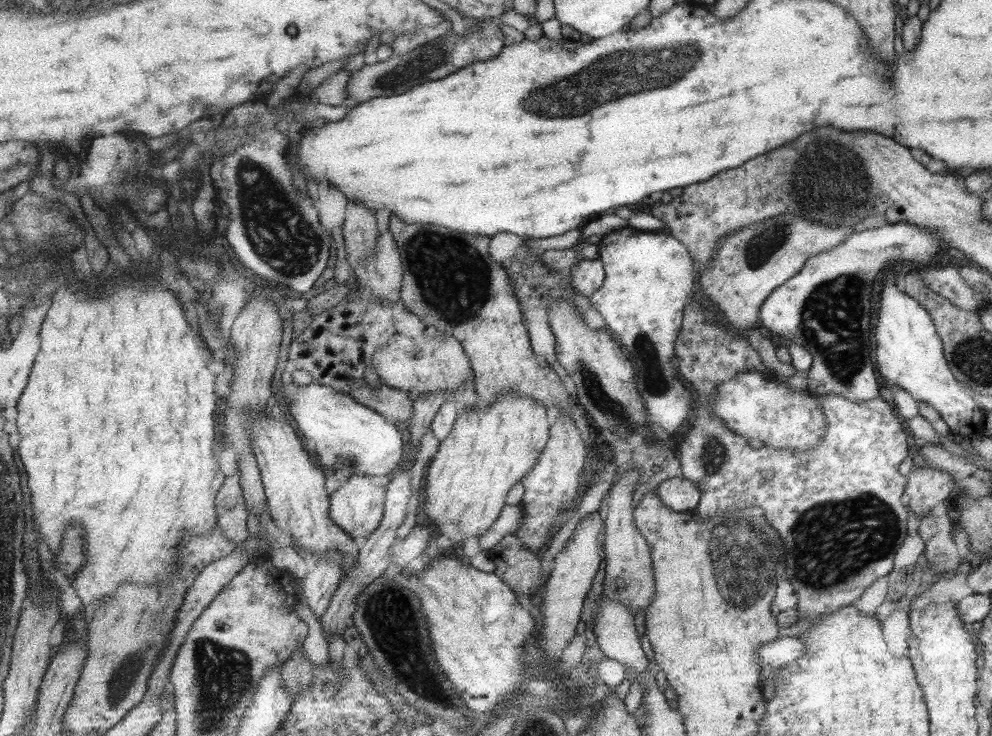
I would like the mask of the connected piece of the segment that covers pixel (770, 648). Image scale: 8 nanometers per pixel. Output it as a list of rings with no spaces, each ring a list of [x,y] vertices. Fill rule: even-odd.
[[[779,636],[775,640],[759,647],[759,664],[771,666],[771,670],[777,670],[803,655],[805,644],[796,637]]]

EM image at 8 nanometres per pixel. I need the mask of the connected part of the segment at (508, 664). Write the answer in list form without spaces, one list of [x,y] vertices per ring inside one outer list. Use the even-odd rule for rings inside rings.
[[[439,553],[438,558],[431,559],[423,566],[419,574],[415,574],[416,582],[427,586],[423,592],[415,590],[415,596],[423,600],[423,612],[427,612],[427,624],[431,624],[431,645],[438,668],[447,672],[447,681],[453,685],[454,692],[459,692],[463,700],[467,700],[467,708],[471,712],[487,712],[509,698],[509,692],[517,688],[517,684],[525,682],[521,654],[523,644],[533,632],[533,618],[515,602],[513,590],[495,573],[475,570],[471,565],[459,564],[459,560],[451,558],[451,554]]]

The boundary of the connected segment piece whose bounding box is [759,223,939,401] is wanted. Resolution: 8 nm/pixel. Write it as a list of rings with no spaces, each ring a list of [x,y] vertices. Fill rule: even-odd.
[[[906,223],[853,232],[828,252],[811,256],[802,271],[771,291],[759,311],[759,320],[772,335],[791,339],[809,352],[811,366],[807,371],[807,390],[811,395],[843,395],[845,399],[855,401],[869,401],[877,397],[877,390],[880,388],[875,382],[875,370],[869,360],[869,304],[873,280],[877,278],[879,270],[883,270],[883,262],[885,266],[897,262],[899,258],[904,262],[912,261],[913,264],[916,262],[920,265],[921,262],[929,262],[931,252],[935,254],[939,250],[937,244],[939,236],[930,228],[919,228]]]

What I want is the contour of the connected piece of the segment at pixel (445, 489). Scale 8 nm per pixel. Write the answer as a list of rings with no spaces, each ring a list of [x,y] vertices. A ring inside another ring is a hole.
[[[503,393],[499,395],[499,398],[495,399],[495,403],[489,405],[480,406],[479,404],[473,409],[464,409],[457,413],[455,422],[451,427],[449,434],[438,444],[436,453],[431,458],[431,465],[429,466],[427,476],[425,478],[425,487],[423,488],[423,494],[425,495],[425,506],[423,506],[423,512],[433,522],[435,531],[438,530],[439,535],[443,534],[445,538],[449,538],[451,546],[449,551],[453,551],[456,546],[462,546],[464,539],[473,536],[479,538],[481,535],[486,534],[487,530],[490,530],[493,526],[495,519],[499,514],[502,514],[502,508],[506,506],[506,496],[509,494],[511,487],[515,486],[515,483],[520,482],[521,478],[527,476],[536,462],[538,462],[539,455],[542,454],[543,447],[546,446],[547,439],[549,438],[549,422],[547,422],[547,416],[545,415],[546,408],[538,403],[538,400],[533,399],[529,395],[517,395],[517,393]]]

